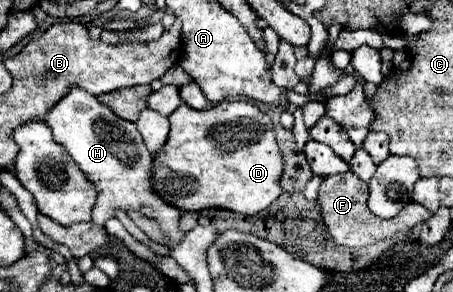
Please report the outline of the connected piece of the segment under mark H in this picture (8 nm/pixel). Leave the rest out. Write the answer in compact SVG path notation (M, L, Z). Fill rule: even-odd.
M73 88L73 92L69 92L63 100L59 100L49 110L49 116L45 118L45 122L51 126L55 142L65 148L65 152L83 170L85 178L93 184L93 188L97 192L97 202L93 206L93 222L97 226L103 226L111 216L115 216L117 210L125 210L125 212L127 210L139 210L145 216L149 216L151 220L157 220L157 224L161 224L161 228L165 230L165 234L171 236L173 246L181 242L183 232L179 230L179 210L175 206L167 204L153 190L153 184L149 180L153 176L153 154L145 148L143 138L141 138L141 134L139 134L139 130L137 130L137 126L133 122L121 120L119 116L115 116L113 112L109 112L109 108L105 108L103 104L99 104L95 96L89 96L87 92L81 92L79 88Z

